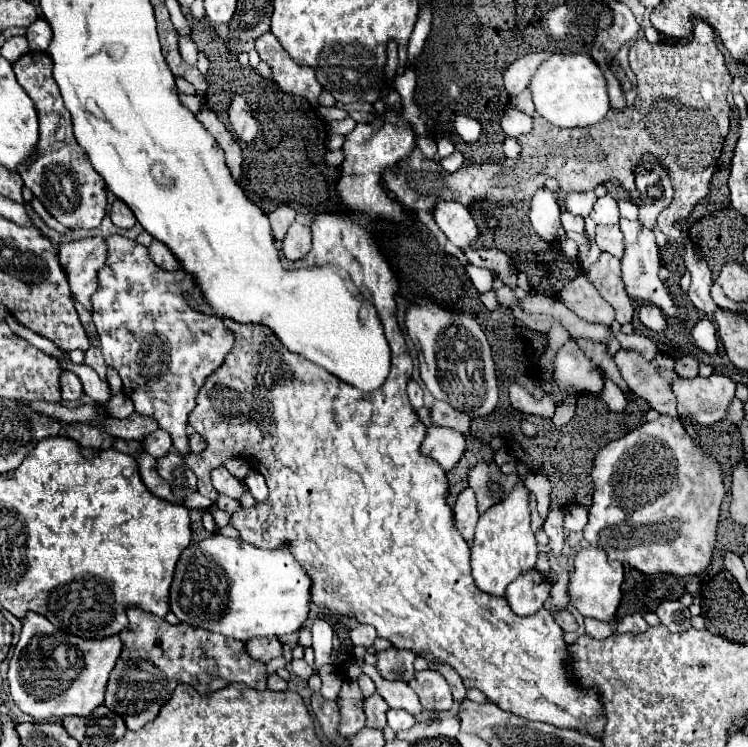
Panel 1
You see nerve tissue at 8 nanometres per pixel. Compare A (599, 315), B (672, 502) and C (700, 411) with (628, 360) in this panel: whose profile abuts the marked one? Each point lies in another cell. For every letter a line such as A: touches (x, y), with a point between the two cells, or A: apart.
A: apart
B: touches (669, 415)
C: touches (675, 397)

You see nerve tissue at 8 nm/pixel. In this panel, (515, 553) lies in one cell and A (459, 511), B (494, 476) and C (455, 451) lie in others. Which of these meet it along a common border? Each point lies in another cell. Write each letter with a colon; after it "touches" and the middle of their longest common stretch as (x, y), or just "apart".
A: touches (474, 529)
B: touches (504, 497)
C: apart

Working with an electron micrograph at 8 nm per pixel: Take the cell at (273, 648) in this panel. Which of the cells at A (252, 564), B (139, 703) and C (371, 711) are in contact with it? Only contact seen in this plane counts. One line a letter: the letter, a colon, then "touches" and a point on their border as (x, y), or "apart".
A: touches (262, 636)
B: touches (253, 656)
C: apart

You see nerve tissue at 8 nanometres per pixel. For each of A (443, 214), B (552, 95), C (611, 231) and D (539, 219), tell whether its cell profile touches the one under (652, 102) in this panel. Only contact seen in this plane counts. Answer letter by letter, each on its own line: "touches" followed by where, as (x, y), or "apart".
A: touches (449, 199)
B: touches (572, 127)
C: apart
D: touches (558, 203)

